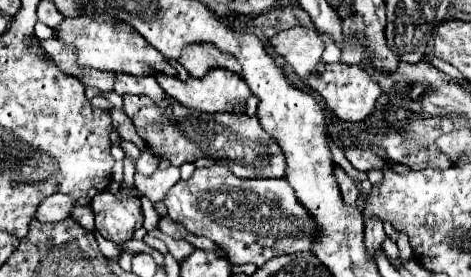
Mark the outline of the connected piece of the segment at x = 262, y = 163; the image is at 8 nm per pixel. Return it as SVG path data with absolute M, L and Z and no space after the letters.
M124 95L124 111L134 121L136 131L146 141L148 149L160 159L170 161L170 165L174 167L180 167L184 163L194 163L200 157L212 157L216 163L228 167L236 177L244 177L244 179L284 177L286 161L282 157L282 151L278 149L274 139L264 133L264 129L258 123L258 117L248 117L246 113L200 113L190 107L184 107L172 97L152 101L146 95Z

